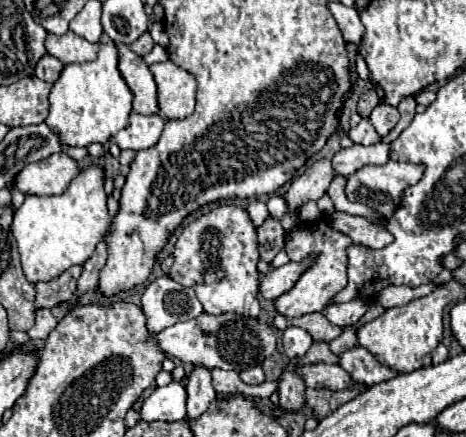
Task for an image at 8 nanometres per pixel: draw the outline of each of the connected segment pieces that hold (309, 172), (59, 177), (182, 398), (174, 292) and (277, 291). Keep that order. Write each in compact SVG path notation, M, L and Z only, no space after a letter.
M320 159L312 163L300 177L294 179L292 187L286 191L284 197L288 201L288 209L298 211L298 207L308 199L318 201L330 187L332 179L334 179L334 169L330 159Z
M62 151L26 165L8 187L18 189L24 195L60 195L76 175L76 161Z
M172 381L166 387L156 387L140 409L144 421L180 421L186 417L186 389Z
M170 277L154 279L142 295L142 309L148 319L152 335L178 323L198 317L204 309L196 299L196 293Z
M306 259L306 261L302 261L302 263L294 263L294 261L290 261L290 263L286 263L286 265L282 265L282 267L278 267L278 269L274 269L274 271L270 271L270 273L266 273L264 277L262 277L262 283L260 283L260 293L262 293L262 297L280 297L280 295L284 295L286 291L290 291L292 289L292 285L298 281L298 277L300 277L300 273L306 269L310 265L310 259Z

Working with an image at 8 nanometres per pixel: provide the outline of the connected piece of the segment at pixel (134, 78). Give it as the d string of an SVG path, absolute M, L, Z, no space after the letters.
M118 45L120 51L120 73L124 81L134 93L134 111L142 115L156 115L158 113L158 89L154 75L150 73L148 65L142 61L140 55L132 53L128 45Z

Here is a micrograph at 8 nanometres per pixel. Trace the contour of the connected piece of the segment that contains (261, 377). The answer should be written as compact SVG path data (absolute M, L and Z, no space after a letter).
M254 367L254 369L248 369L248 371L242 371L240 373L240 379L248 385L258 385L258 383L264 383L266 381L266 375L262 371L262 367Z

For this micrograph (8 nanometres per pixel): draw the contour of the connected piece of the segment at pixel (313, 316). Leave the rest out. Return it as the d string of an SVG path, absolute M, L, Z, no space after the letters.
M310 313L310 315L296 317L292 321L292 325L306 329L316 341L332 341L332 339L336 339L344 331L344 327L332 325L322 313Z

